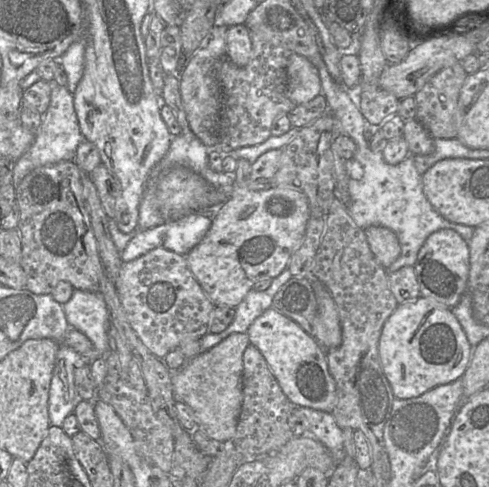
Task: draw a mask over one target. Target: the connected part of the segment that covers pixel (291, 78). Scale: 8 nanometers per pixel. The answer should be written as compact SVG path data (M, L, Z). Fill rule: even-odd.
M292 53L286 74L287 96L295 105L309 102L321 93L318 69L306 57Z

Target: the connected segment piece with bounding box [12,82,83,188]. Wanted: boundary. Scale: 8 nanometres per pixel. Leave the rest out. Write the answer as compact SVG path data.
M51 83L50 104L43 115L42 124L35 136L35 140L26 153L13 164L12 184L18 187L21 181L32 170L60 161L74 160L76 149L83 140L79 122L74 109L73 94L67 87Z

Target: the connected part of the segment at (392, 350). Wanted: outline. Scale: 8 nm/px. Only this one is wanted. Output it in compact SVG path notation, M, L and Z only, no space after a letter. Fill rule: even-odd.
M419 296L398 304L385 321L378 350L383 372L395 398L418 397L464 374L471 359L471 345L451 309L434 299Z

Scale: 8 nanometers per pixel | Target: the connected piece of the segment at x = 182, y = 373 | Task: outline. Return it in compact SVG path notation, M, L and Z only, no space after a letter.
M246 332L232 333L209 350L203 351L188 360L178 370L171 370L171 383L175 401L188 405L196 418L197 429L201 430L210 439L227 442L231 441L241 412L243 399L243 354L250 344Z

